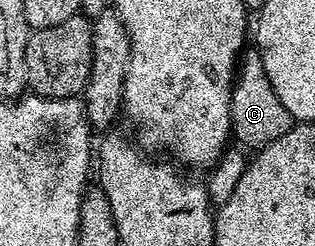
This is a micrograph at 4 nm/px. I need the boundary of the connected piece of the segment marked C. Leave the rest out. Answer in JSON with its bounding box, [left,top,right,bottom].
[230,51,295,150]

